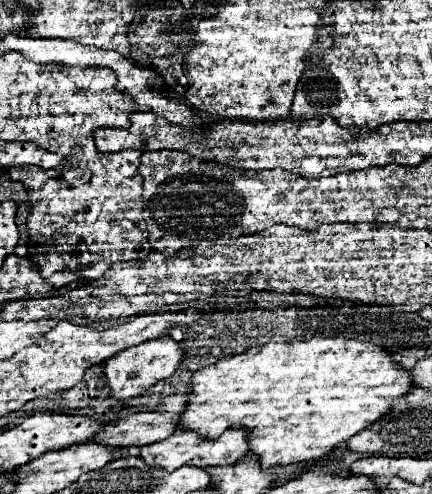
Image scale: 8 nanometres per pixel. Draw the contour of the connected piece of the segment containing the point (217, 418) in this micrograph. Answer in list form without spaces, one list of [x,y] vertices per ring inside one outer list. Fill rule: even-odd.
[[[315,336],[303,342],[269,342],[235,356],[223,356],[217,364],[197,370],[191,378],[187,408],[179,414],[177,428],[197,432],[201,438],[219,438],[227,428],[247,430],[249,450],[259,456],[261,468],[287,466],[317,460],[333,446],[349,440],[377,422],[393,406],[393,400],[411,390],[409,372],[397,368],[391,356],[371,342]]]

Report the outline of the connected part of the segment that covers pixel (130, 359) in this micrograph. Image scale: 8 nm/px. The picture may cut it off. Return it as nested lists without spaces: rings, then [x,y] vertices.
[[[169,334],[165,338],[155,338],[155,340],[121,350],[119,354],[115,354],[103,364],[107,382],[111,388],[111,396],[117,400],[129,400],[129,398],[141,396],[147,388],[151,388],[159,380],[169,378],[183,358],[185,358],[185,350]]]

